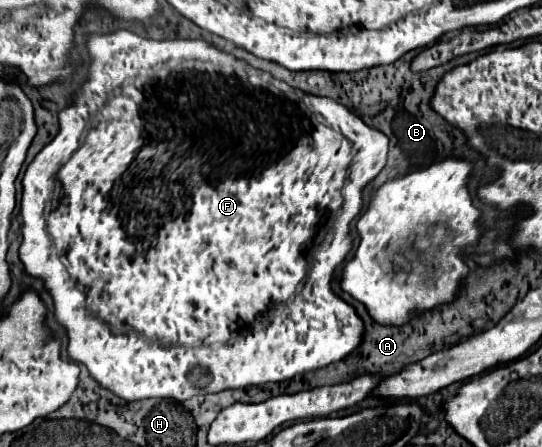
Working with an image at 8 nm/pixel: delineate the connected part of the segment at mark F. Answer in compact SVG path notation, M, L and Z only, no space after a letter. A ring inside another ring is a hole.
M114 30L108 34L88 34L86 48L90 54L88 78L76 92L72 104L60 110L60 128L56 138L52 138L52 142L48 142L28 166L22 180L24 192L20 210L20 260L26 272L32 278L40 278L52 296L54 320L66 330L68 336L68 356L74 362L84 364L102 388L122 400L134 402L146 398L168 398L184 402L198 394L206 396L222 390L290 380L298 374L326 368L328 364L352 354L352 350L356 350L356 346L364 340L364 324L356 310L334 294L332 278L352 248L350 222L362 210L362 190L386 166L388 136L364 124L354 112L336 100L312 96L300 88L292 88L282 80L276 80L272 74L256 70L244 60L220 52L204 40L152 40L130 30ZM202 348L212 350L208 360L198 358L202 356Z

